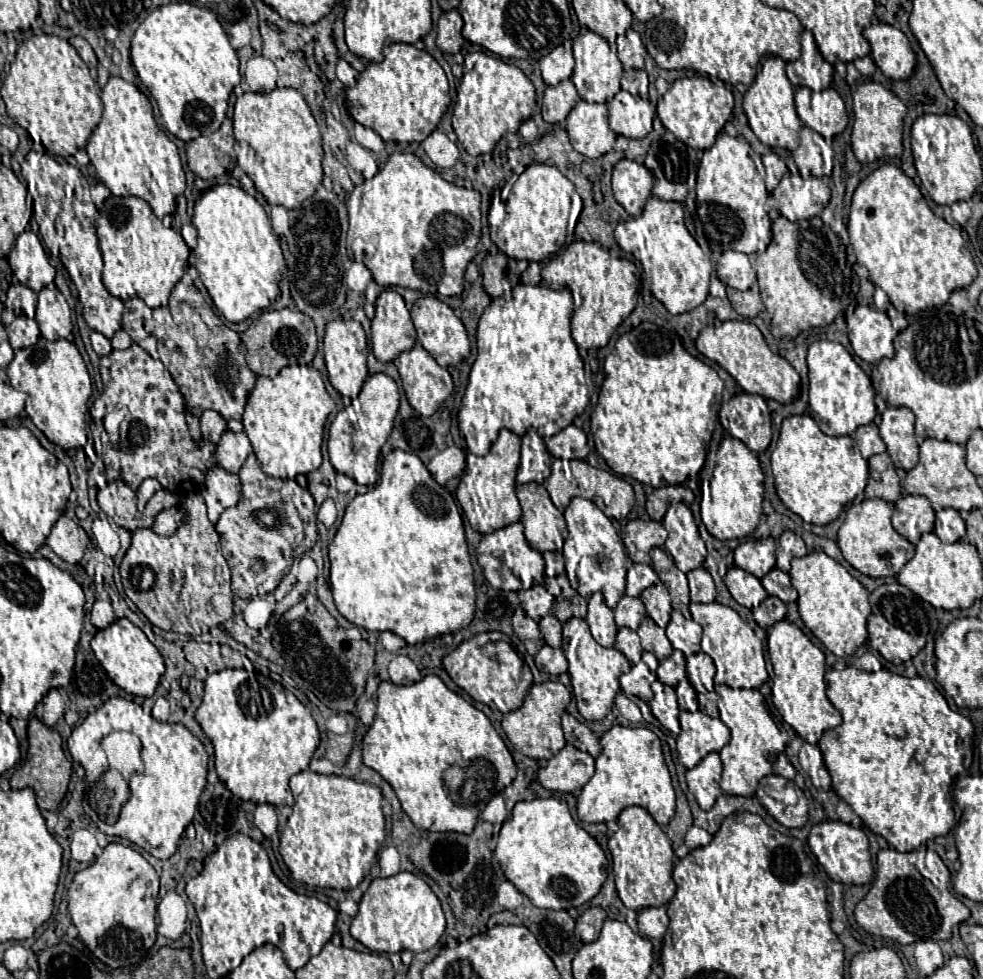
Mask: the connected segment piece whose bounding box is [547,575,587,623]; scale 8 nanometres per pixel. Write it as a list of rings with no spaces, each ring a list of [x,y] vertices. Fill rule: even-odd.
[[[561,575],[555,581],[549,581],[547,589],[553,593],[553,611],[561,623],[565,623],[571,617],[585,617],[587,615],[587,601],[567,583],[567,579]]]

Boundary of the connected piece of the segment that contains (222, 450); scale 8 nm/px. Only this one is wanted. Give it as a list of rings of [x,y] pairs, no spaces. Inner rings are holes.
[[[225,431],[217,449],[215,449],[217,465],[229,473],[239,473],[241,465],[245,463],[245,459],[249,457],[251,451],[253,449],[251,449],[251,443],[245,433]]]

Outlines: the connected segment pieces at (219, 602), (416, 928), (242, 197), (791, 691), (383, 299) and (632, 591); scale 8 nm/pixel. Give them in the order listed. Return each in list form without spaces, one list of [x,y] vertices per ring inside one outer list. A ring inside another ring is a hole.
[[[191,493],[183,499],[183,507],[187,509],[189,519],[175,535],[161,537],[153,529],[137,529],[133,533],[133,543],[121,561],[121,579],[127,597],[155,627],[195,637],[201,635],[203,629],[223,625],[233,617],[233,591],[231,571],[221,555],[215,525],[207,519],[205,501],[201,495]],[[145,567],[155,573],[155,585],[149,591],[139,587]]]
[[[409,871],[373,879],[359,903],[359,913],[351,921],[351,935],[377,953],[399,953],[403,949],[421,953],[431,949],[441,939],[443,931],[445,915],[437,895],[421,877]]]
[[[215,185],[195,201],[193,225],[197,229],[197,271],[219,313],[239,323],[255,311],[269,309],[279,295],[279,277],[285,259],[279,237],[273,233],[265,209],[241,187]]]
[[[783,619],[767,631],[767,651],[773,663],[773,703],[781,717],[809,743],[817,743],[827,729],[841,723],[841,713],[825,695],[825,655],[813,641],[791,621]]]
[[[387,289],[377,297],[375,317],[371,321],[371,329],[373,329],[371,331],[371,347],[373,347],[373,353],[379,361],[393,361],[399,357],[399,353],[411,349],[415,345],[415,327],[413,327],[411,315],[405,307],[403,297],[393,289]]]
[[[634,563],[627,573],[627,595],[629,597],[639,597],[645,587],[659,581],[659,577],[652,566]]]

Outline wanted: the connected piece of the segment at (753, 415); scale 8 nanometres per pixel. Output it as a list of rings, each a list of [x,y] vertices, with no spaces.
[[[739,393],[719,411],[721,425],[751,451],[761,453],[769,447],[772,435],[771,412],[767,400],[759,395]]]

